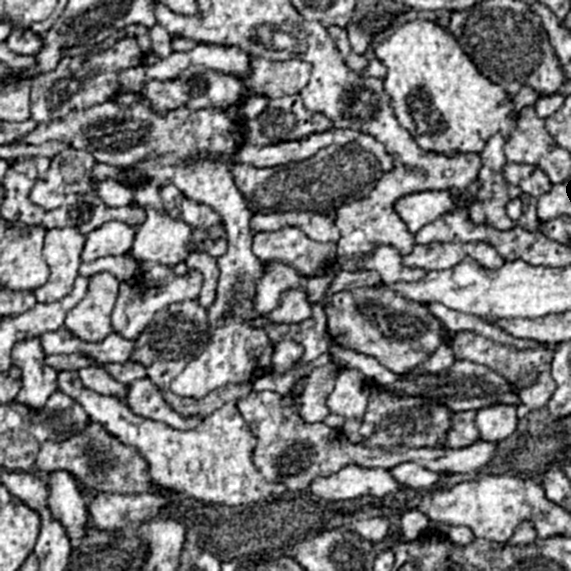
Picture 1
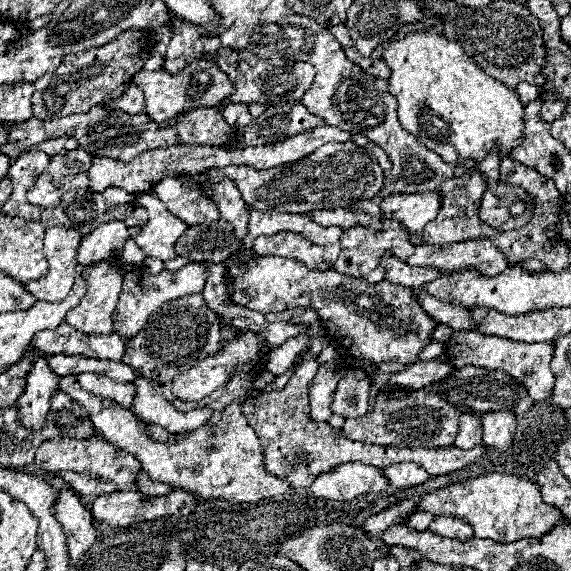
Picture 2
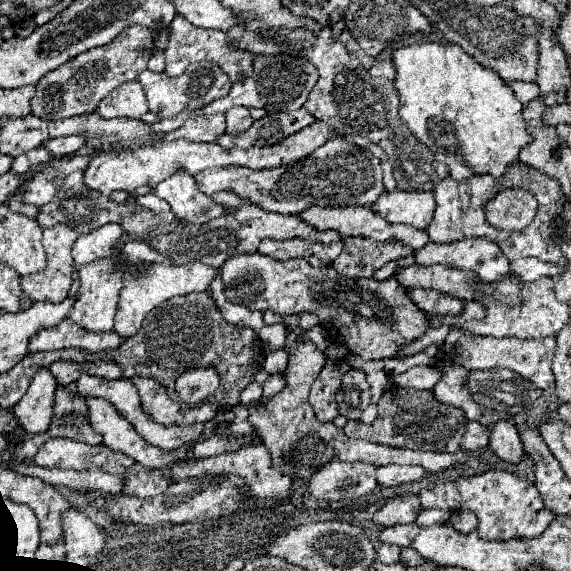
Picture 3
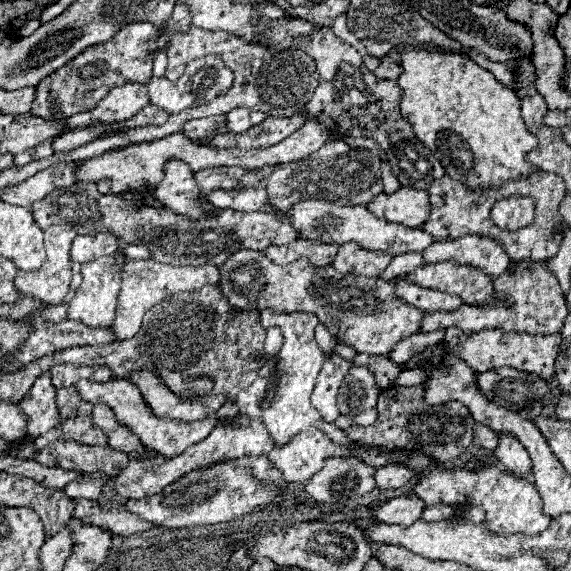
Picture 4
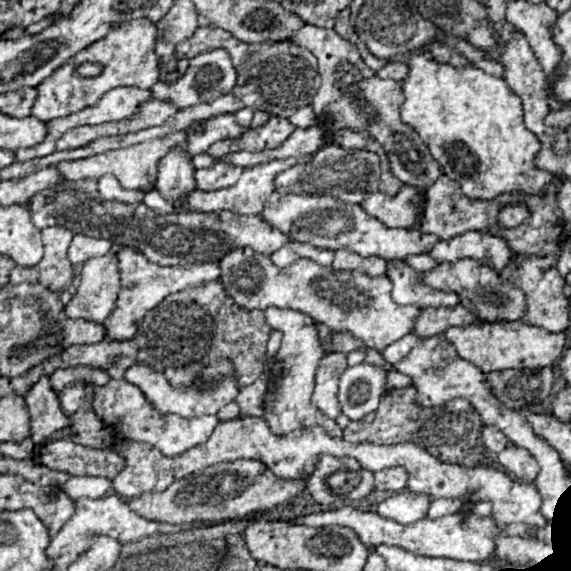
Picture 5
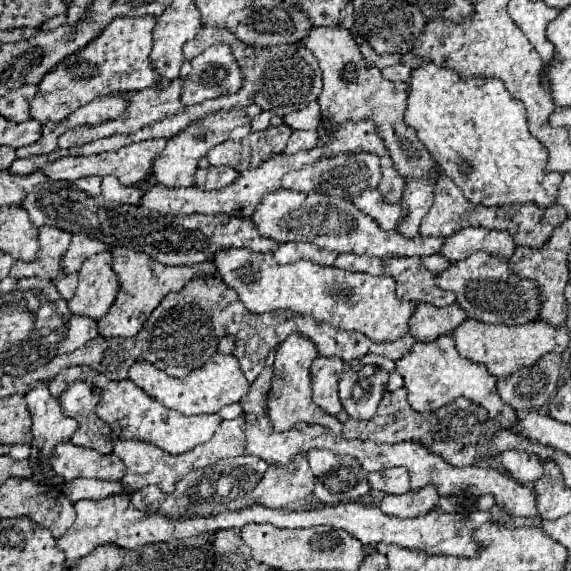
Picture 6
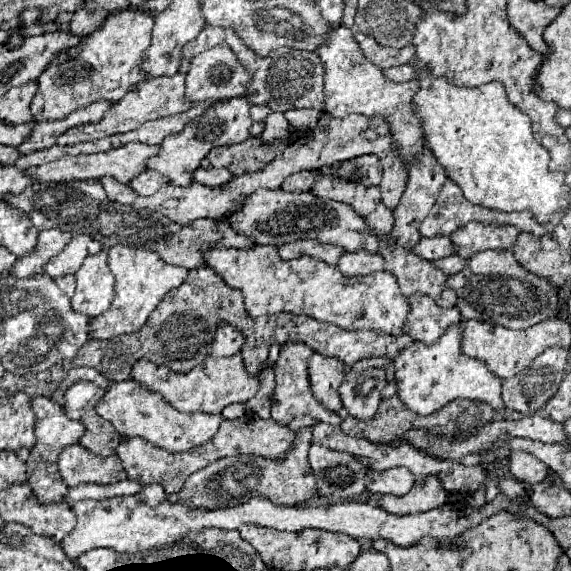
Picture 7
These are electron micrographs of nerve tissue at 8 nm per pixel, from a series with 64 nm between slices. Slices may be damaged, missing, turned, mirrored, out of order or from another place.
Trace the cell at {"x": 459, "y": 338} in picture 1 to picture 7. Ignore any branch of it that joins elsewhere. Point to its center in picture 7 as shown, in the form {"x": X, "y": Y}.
{"x": 507, "y": 352}

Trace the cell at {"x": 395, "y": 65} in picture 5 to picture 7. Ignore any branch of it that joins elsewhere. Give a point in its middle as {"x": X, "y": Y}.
{"x": 406, "y": 73}

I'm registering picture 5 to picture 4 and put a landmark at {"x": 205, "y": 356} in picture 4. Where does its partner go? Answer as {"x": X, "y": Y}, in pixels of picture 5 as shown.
{"x": 205, "y": 356}

